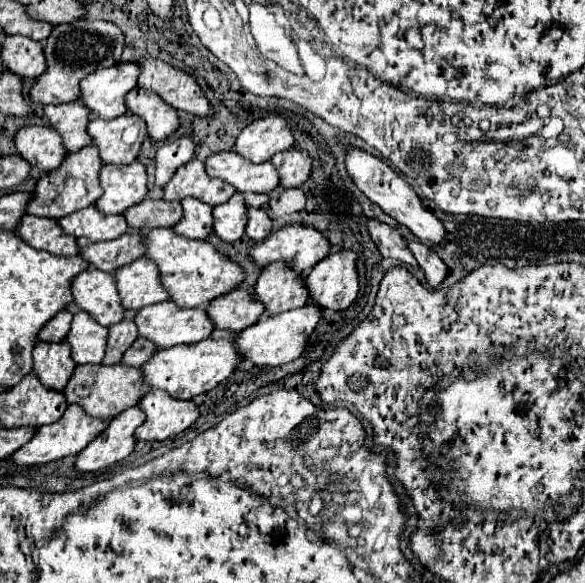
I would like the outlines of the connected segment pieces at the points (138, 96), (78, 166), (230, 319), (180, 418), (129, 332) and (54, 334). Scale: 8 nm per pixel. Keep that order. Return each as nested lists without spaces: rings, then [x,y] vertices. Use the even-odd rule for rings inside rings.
[[[130,90],[126,94],[126,110],[146,122],[148,136],[154,140],[166,140],[178,128],[176,110],[162,102],[160,96],[150,90]]]
[[[92,144],[74,152],[74,154],[68,154],[64,158],[64,162],[60,164],[60,168],[38,178],[38,182],[34,186],[34,194],[26,204],[26,212],[28,214],[48,212],[48,216],[44,216],[44,218],[62,218],[62,216],[68,216],[80,208],[90,206],[102,194],[102,188],[98,184],[100,168],[102,168],[102,160],[98,156],[98,148]]]
[[[236,288],[228,294],[214,298],[208,304],[206,312],[214,326],[238,334],[258,320],[258,316],[264,312],[264,306],[256,300],[254,294]]]
[[[150,390],[138,406],[144,410],[146,420],[136,428],[136,440],[166,440],[186,430],[196,418],[198,408],[190,400],[174,400],[162,390]]]
[[[120,320],[108,328],[108,344],[104,354],[104,364],[118,364],[124,350],[132,346],[132,342],[138,338],[136,324],[132,320]]]
[[[60,310],[38,332],[38,340],[46,340],[46,342],[60,342],[60,340],[64,340],[66,334],[68,334],[68,330],[70,330],[70,322],[72,322],[72,312],[70,310]]]

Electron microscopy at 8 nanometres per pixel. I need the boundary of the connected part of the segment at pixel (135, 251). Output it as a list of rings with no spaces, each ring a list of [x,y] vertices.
[[[124,234],[116,240],[106,240],[106,242],[90,242],[88,238],[78,238],[78,250],[80,258],[86,260],[90,266],[104,270],[104,272],[114,272],[124,264],[134,262],[144,254],[144,248],[140,244],[142,234]]]

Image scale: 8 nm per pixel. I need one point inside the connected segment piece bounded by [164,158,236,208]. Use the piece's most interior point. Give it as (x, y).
(191, 179)

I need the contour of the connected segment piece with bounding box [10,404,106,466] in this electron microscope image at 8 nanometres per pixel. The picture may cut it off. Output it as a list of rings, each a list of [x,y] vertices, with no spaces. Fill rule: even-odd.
[[[70,404],[64,412],[64,416],[60,420],[56,420],[54,424],[46,424],[40,426],[36,430],[36,434],[32,436],[32,442],[28,442],[28,446],[22,446],[20,450],[16,450],[16,454],[12,454],[12,462],[16,466],[36,466],[36,464],[48,464],[60,458],[66,458],[70,454],[78,454],[80,450],[84,450],[102,430],[106,428],[106,422],[98,420],[98,418],[90,418],[84,414],[84,410],[78,404]]]

